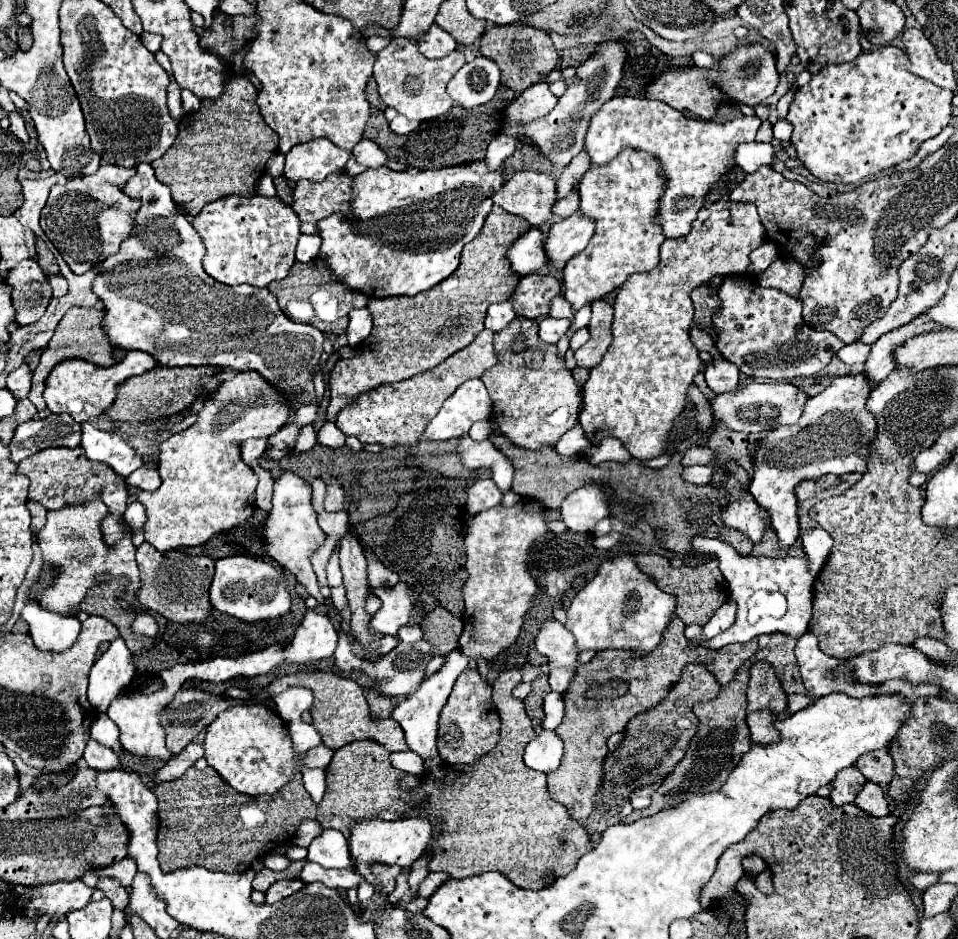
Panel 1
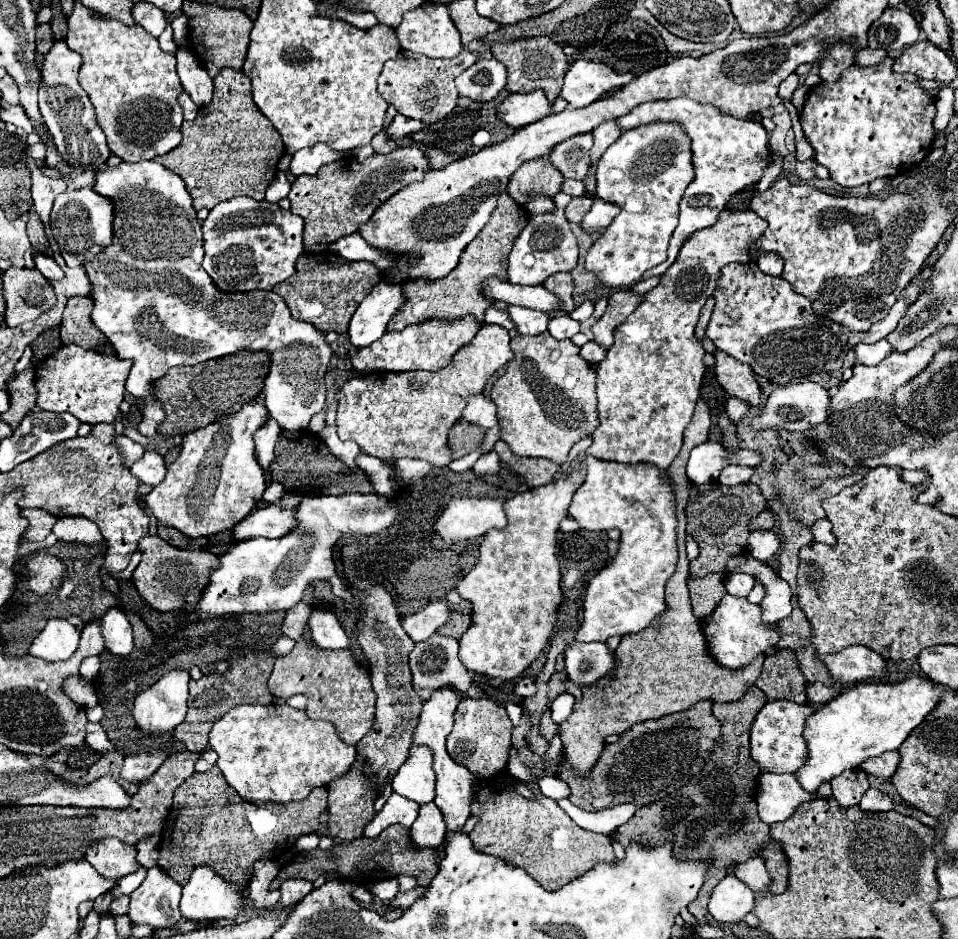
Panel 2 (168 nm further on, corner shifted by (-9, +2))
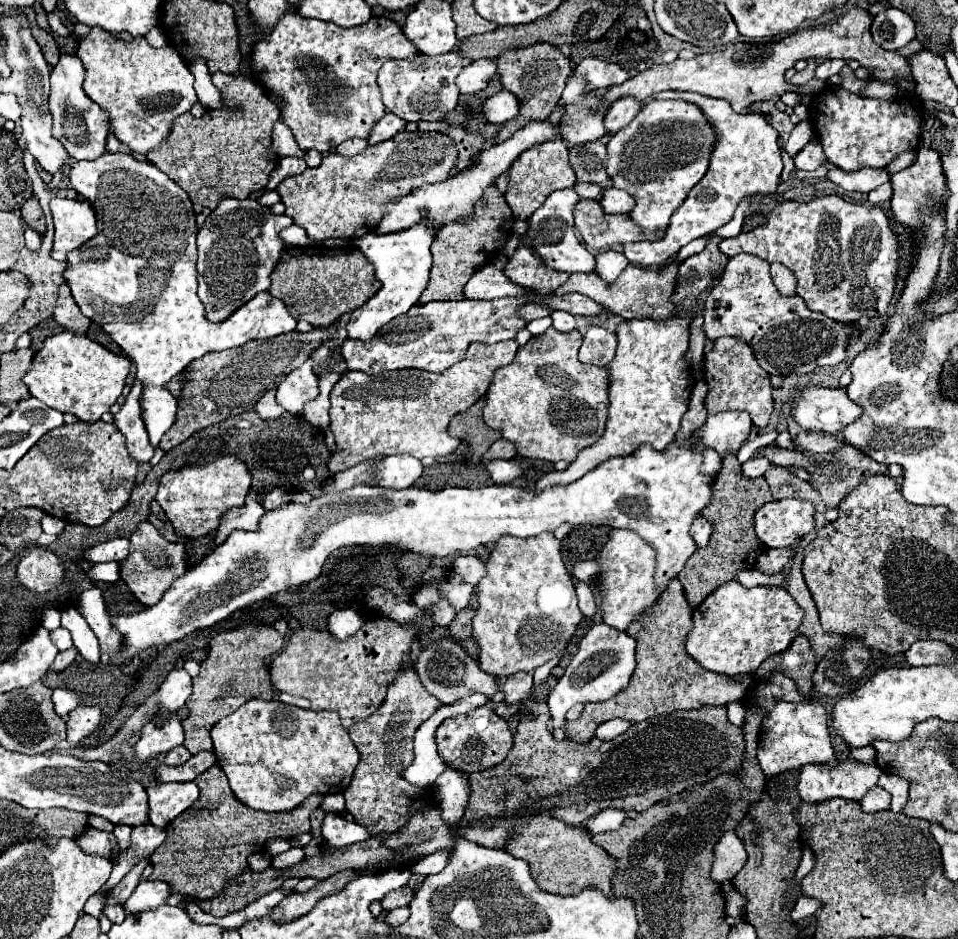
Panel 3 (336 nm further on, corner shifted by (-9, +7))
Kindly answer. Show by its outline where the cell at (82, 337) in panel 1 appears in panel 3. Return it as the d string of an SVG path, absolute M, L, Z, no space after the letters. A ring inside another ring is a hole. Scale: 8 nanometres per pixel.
M63 285L63 287L59 289L59 303L57 303L57 307L55 307L53 319L55 319L63 329L73 331L73 333L77 333L77 335L81 335L81 333L85 335L87 329L89 329L89 325L91 325L91 319L85 317L85 315L81 313L81 309L77 307L77 303L75 303L71 291L69 291L69 285Z

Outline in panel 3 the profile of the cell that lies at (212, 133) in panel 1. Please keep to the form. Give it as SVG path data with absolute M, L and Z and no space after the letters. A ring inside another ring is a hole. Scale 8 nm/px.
M215 73L213 85L221 91L223 107L221 109L207 109L201 119L195 119L193 115L187 115L187 113L177 117L173 121L169 139L147 153L147 161L155 163L183 191L187 191L189 199L193 203L199 203L209 209L215 209L219 205L219 201L225 197L245 199L245 197L251 197L253 193L259 193L267 187L269 175L279 163L279 157L269 149L269 145L271 145L273 125L281 117L279 109L271 103L269 97L265 97L265 91L245 75Z

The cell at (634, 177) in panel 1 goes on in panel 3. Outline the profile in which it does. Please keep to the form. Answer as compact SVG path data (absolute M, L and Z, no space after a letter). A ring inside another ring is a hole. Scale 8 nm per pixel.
M647 101L637 117L611 137L607 143L607 175L613 181L613 187L627 191L635 199L631 219L641 227L641 237L645 241L659 241L665 235L673 211L685 201L689 189L705 175L709 163L709 151L715 143L715 133L709 127L703 113L687 101Z

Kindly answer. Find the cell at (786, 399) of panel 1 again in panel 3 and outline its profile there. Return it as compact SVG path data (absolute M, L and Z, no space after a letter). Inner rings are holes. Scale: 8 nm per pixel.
M797 387L787 405L799 427L831 435L837 435L861 415L861 407L847 397L845 389L831 387Z

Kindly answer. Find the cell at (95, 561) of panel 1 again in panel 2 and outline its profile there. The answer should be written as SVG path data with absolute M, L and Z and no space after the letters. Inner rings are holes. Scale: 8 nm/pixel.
M59 518L53 526L53 534L63 542L83 542L97 544L103 540L99 528L87 518Z

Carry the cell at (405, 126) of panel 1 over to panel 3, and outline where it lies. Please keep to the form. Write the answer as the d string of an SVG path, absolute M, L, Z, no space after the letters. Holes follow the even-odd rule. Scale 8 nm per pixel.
M387 113L383 119L379 119L371 131L371 137L369 137L369 143L375 145L375 143L383 143L387 139L391 139L393 135L397 135L401 129L405 127L405 121L399 119L397 115L393 113Z

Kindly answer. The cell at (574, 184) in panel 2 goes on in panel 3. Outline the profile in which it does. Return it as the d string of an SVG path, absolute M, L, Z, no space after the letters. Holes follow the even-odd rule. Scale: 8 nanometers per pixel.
M575 183L573 189L579 197L585 197L585 199L599 199L601 197L601 187L595 183Z

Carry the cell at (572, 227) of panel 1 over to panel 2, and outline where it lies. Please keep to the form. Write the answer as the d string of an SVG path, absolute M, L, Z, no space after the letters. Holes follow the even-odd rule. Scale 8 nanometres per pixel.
M597 200L593 202L593 208L585 214L583 218L583 224L581 224L581 230L583 232L589 232L593 228L607 228L613 218L619 214L621 208L617 208L617 204L613 202L605 202L605 200Z

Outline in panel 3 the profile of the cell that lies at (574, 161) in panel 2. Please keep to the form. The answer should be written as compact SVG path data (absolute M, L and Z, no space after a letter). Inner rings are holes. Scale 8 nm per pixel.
M597 139L593 143L585 143L569 149L569 163L577 175L577 181L589 181L603 185L607 183L605 173L605 145Z

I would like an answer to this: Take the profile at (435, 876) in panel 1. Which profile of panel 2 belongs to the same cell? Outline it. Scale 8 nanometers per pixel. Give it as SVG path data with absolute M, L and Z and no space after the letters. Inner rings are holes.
M417 886L417 888L413 888L413 890L409 890L409 892L399 892L391 902L389 902L389 906L391 908L397 908L397 910L407 910L419 896L423 896L425 894L425 888L423 886Z

